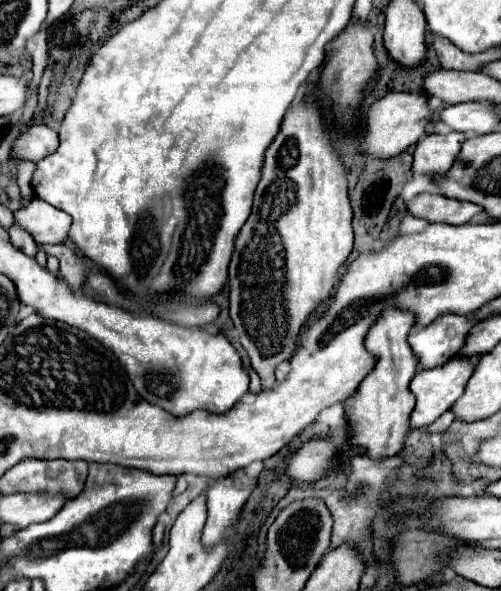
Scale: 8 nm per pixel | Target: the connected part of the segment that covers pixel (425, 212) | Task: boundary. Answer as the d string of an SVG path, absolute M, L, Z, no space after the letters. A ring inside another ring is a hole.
M420 193L412 197L406 207L414 217L426 219L428 223L448 223L448 225L464 225L478 213L478 205L450 199L438 193Z

